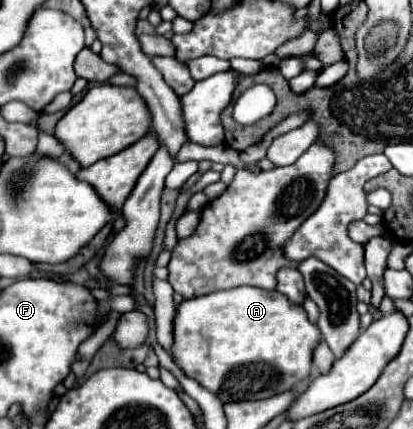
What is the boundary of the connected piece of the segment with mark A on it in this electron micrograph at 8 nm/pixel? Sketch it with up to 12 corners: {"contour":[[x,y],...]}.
{"contour":[[281,292],[183,300],[169,354],[223,404],[307,378],[319,328]]}

